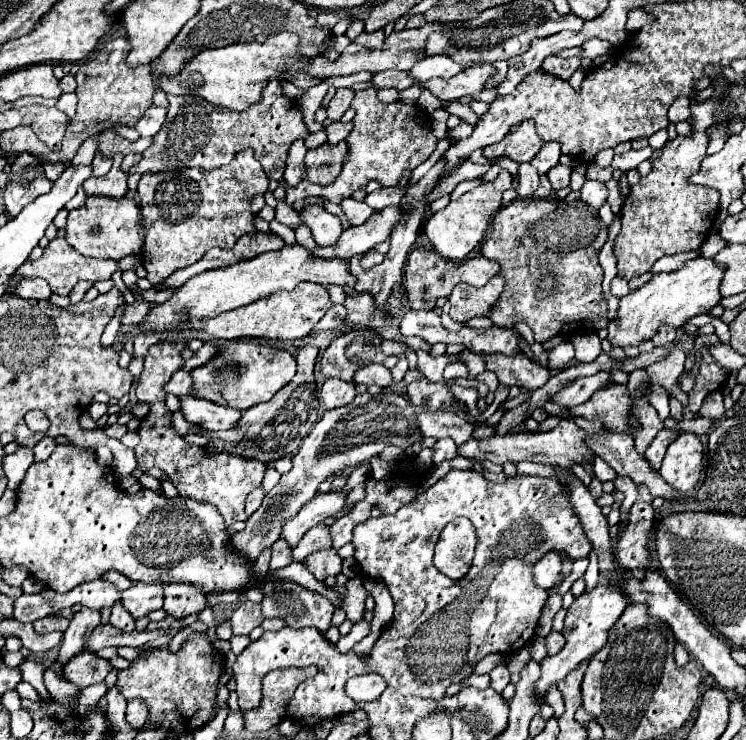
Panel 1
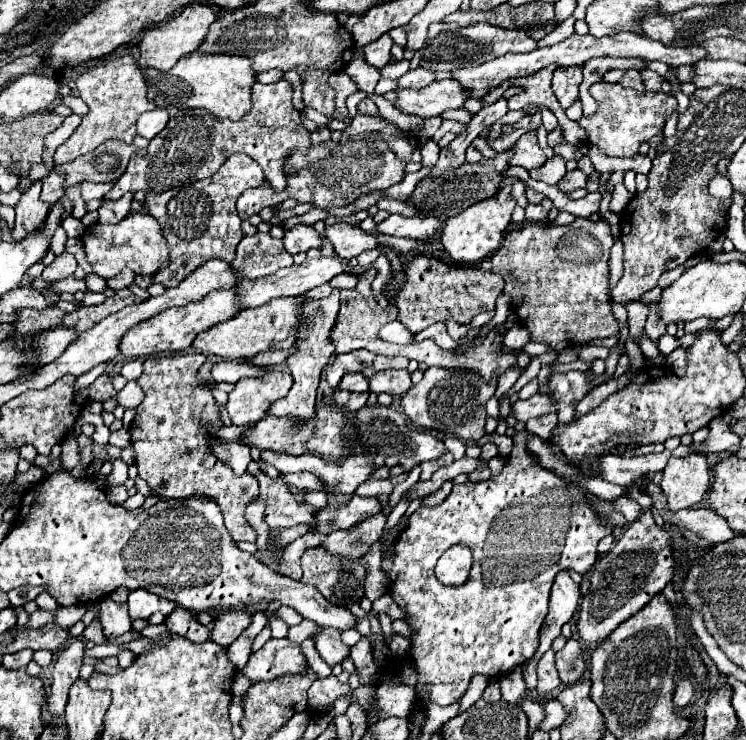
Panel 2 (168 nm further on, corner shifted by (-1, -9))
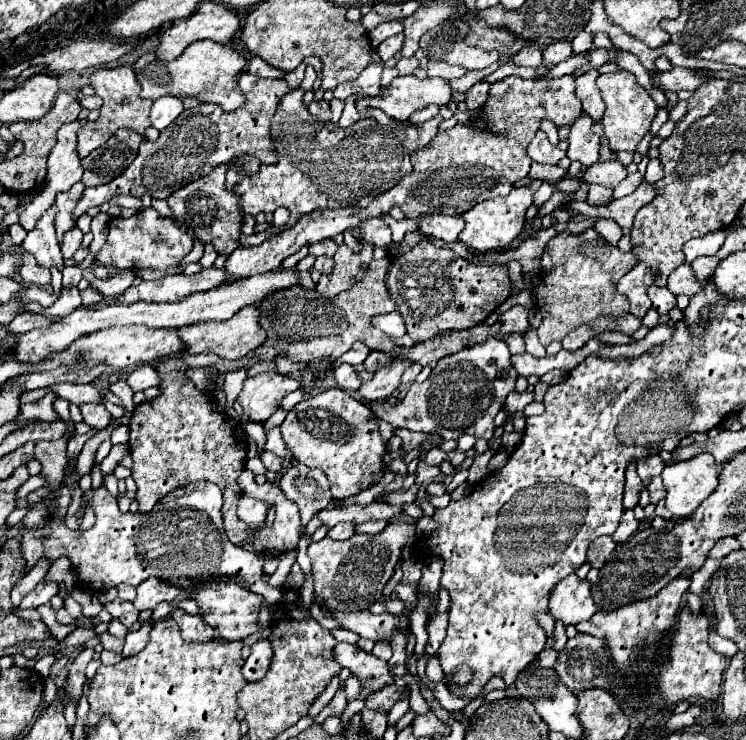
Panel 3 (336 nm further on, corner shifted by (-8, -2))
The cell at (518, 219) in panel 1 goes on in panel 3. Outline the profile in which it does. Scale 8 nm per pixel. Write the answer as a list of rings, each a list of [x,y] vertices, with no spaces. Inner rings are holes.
[[[593,227],[575,235],[563,231],[555,235],[545,251],[553,259],[553,269],[535,277],[535,307],[541,313],[537,335],[543,347],[551,341],[561,341],[565,335],[581,325],[591,325],[599,315],[623,317],[629,313],[629,301],[617,293],[617,281],[637,263],[633,253],[623,253],[609,245]]]

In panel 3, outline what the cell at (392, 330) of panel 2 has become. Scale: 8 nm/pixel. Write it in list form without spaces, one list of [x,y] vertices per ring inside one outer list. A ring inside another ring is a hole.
[[[397,311],[387,313],[387,315],[377,315],[377,317],[373,319],[373,325],[375,325],[377,329],[381,329],[383,333],[387,333],[389,337],[393,337],[393,339],[399,339],[399,337],[403,337],[403,335],[407,333],[405,321],[403,321],[401,313],[397,313]]]

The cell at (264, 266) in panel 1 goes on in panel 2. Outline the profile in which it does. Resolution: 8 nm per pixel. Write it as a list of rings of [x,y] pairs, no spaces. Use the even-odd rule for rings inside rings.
[[[236,288],[218,290],[218,292],[210,292],[210,296],[206,296],[200,302],[186,304],[182,308],[164,310],[162,314],[158,314],[158,316],[146,320],[146,322],[140,322],[138,326],[130,328],[122,336],[122,340],[118,344],[118,350],[124,356],[124,360],[136,360],[136,358],[144,358],[144,356],[160,354],[160,352],[184,352],[184,350],[188,350],[192,346],[196,334],[212,328],[218,322],[230,320],[232,316],[238,314],[240,308],[236,304],[236,298],[238,298]]]

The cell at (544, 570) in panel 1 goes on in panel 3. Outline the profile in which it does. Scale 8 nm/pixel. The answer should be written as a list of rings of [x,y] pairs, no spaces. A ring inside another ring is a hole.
[[[575,573],[565,577],[553,591],[549,599],[551,615],[563,625],[577,625],[591,615],[595,615],[595,603],[591,597],[591,585],[587,579],[579,579]]]

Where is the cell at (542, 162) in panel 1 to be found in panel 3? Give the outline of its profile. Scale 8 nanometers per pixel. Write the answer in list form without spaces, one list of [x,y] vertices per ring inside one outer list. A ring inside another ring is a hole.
[[[533,163],[529,177],[531,179],[541,179],[541,181],[557,181],[567,175],[567,169],[559,165],[543,165],[543,163]]]

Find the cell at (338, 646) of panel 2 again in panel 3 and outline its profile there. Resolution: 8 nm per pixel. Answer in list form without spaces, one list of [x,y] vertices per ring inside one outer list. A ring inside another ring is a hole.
[[[337,643],[335,649],[335,661],[341,665],[341,667],[347,667],[351,669],[353,675],[357,675],[363,683],[363,691],[359,695],[359,699],[353,699],[349,701],[347,705],[347,711],[344,711],[341,716],[342,720],[347,722],[351,719],[351,715],[355,711],[361,711],[363,709],[363,701],[369,693],[373,691],[379,691],[383,685],[391,683],[393,677],[389,673],[389,667],[385,661],[377,659],[373,653],[365,653],[363,649],[359,649],[357,645],[351,645],[351,643]]]

